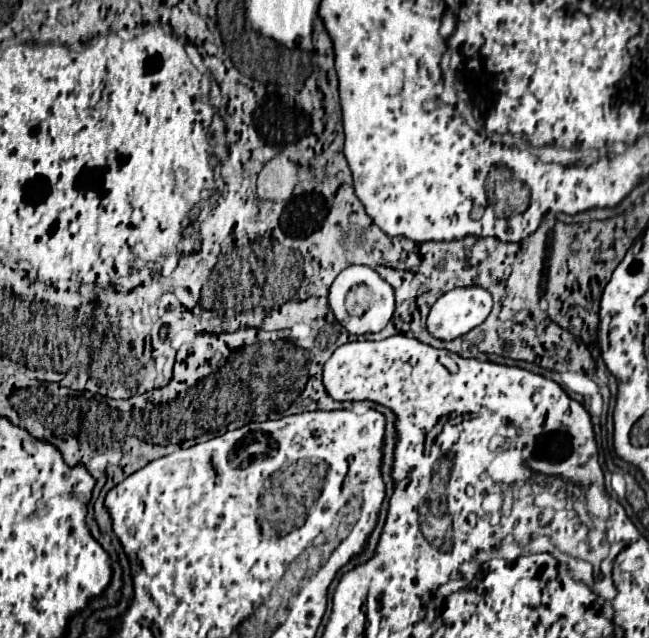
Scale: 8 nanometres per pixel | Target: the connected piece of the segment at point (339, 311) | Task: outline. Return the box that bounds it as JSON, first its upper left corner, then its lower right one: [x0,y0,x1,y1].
[328,265,396,335]

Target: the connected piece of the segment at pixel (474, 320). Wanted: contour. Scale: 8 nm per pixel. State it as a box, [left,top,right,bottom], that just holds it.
[428,287,492,339]

